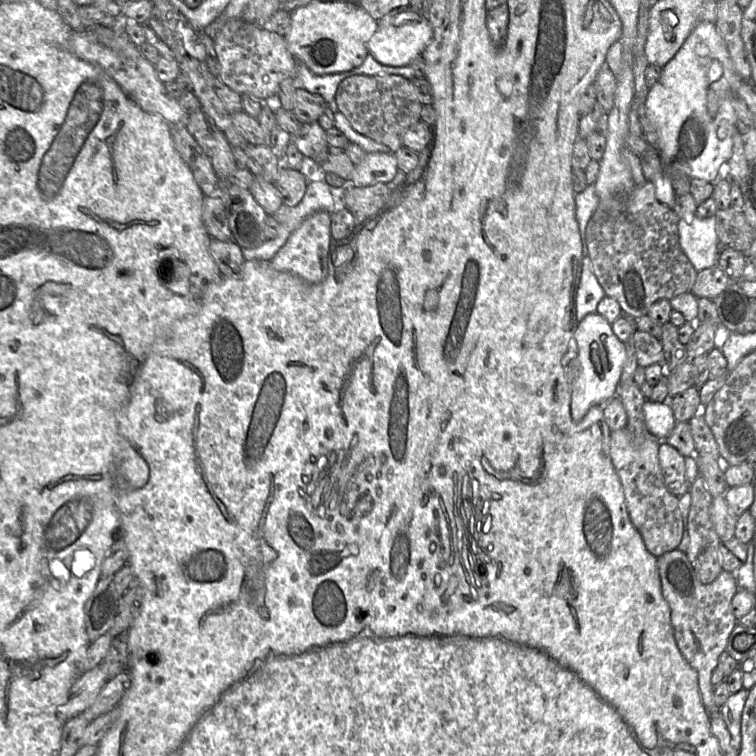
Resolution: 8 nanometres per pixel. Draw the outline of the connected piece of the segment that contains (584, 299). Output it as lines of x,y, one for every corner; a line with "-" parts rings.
588,251
582,260
582,270
576,293
576,314
578,322
585,316
597,312
599,302
606,296
603,287
595,276

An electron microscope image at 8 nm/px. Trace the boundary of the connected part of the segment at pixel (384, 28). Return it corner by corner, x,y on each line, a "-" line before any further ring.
413,6
399,7
377,20
377,29
367,47
369,53
380,64
392,67
409,66
415,58
422,55
432,36
433,30
427,14
421,13

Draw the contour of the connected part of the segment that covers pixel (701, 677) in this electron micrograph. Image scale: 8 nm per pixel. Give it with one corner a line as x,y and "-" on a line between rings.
675,549
657,558
662,594
671,611
671,623
677,646
697,672
702,702
709,713
718,712
713,699
714,685
711,683
718,660
727,648
729,636
738,623
732,609
732,599
739,591
735,573
722,571
711,583
702,583
686,553

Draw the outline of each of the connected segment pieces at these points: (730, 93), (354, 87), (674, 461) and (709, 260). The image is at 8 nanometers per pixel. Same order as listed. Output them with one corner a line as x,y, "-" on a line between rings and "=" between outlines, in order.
703,19
698,22
675,56
661,68
658,81
648,90
645,107
658,136
657,149
664,168
654,181
656,199
663,205
672,209
675,204
676,195
669,171
681,171
690,179
707,182
715,182
724,173
723,168
731,156
733,137
737,131
733,101
741,80
716,25
=
399,75
348,77
339,84
334,102
334,108
345,116
356,132
386,145
392,153
403,147
406,130
420,121
422,106
412,81
=
661,441
658,458
667,489
679,498
690,491
691,485
686,478
685,457
677,449
=
716,215
708,218
680,218
678,222
679,242
697,271
718,264
722,250
716,232

